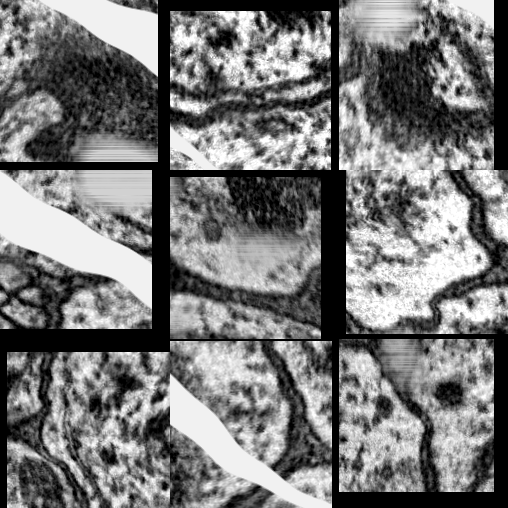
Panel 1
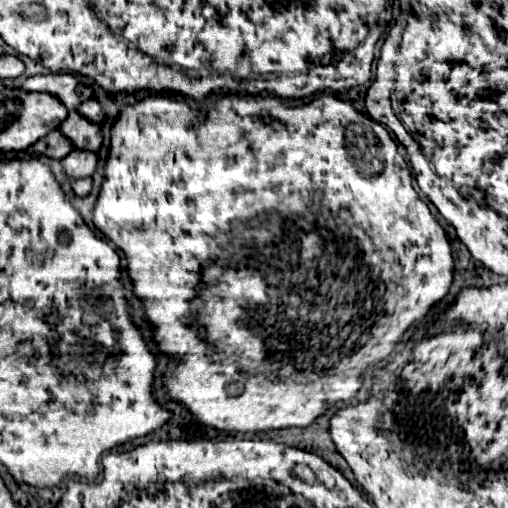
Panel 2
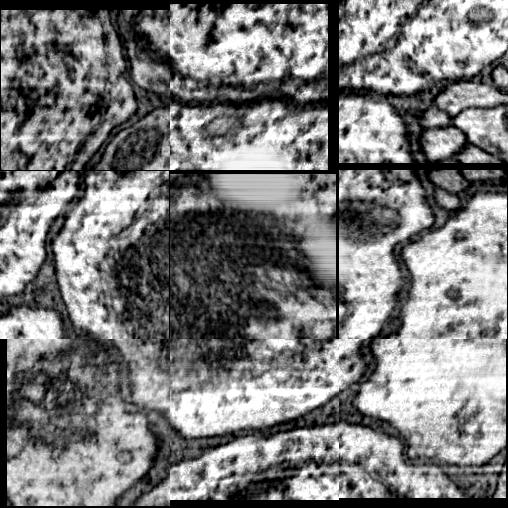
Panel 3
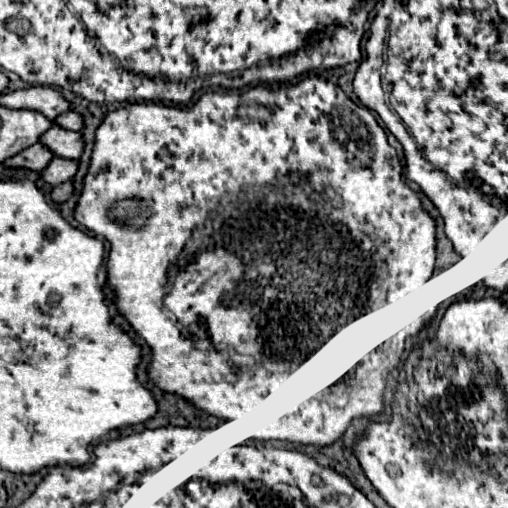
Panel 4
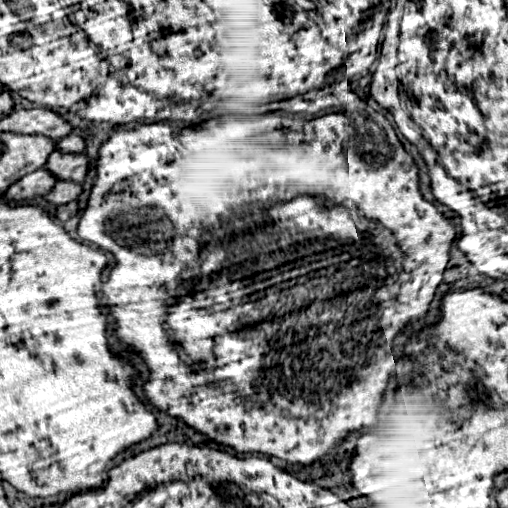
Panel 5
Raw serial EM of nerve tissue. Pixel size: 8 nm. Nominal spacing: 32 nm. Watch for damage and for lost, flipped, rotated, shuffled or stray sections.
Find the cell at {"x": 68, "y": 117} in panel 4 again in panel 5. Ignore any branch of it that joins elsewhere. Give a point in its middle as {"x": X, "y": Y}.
{"x": 72, "y": 144}

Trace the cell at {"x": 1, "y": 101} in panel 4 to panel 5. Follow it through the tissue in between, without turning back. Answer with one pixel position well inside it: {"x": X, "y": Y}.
{"x": 27, "y": 122}

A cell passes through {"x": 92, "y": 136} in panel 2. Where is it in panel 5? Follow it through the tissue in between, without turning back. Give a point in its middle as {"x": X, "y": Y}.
{"x": 69, "y": 168}

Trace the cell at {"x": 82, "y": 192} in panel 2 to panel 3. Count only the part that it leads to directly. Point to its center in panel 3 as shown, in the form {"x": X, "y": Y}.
{"x": 446, "y": 200}

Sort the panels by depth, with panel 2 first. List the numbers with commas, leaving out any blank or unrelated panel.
2, 1, 4, 3, 5

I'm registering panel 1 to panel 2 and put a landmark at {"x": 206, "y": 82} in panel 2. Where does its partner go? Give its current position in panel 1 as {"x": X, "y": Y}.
{"x": 210, "y": 102}

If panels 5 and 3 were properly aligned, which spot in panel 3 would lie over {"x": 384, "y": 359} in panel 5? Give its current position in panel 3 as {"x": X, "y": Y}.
{"x": 124, "y": 343}

